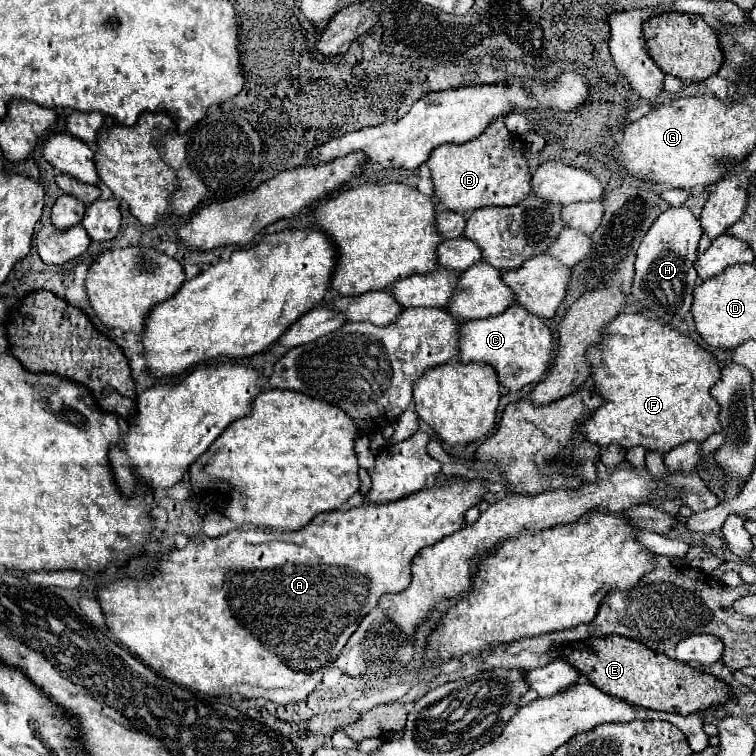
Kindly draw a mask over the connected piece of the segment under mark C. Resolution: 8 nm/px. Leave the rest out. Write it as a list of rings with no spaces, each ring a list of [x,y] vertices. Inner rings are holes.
[[[515,303],[489,319],[465,321],[459,329],[457,359],[463,363],[491,365],[499,377],[499,383],[507,391],[519,391],[521,387],[539,381],[547,371],[547,365],[553,359],[553,337],[543,319],[525,313],[525,309]]]

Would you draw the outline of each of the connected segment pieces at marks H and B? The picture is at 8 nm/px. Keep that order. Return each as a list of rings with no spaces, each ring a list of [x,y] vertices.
[[[671,207],[655,219],[637,249],[631,295],[639,305],[639,313],[647,317],[657,317],[669,327],[677,319],[683,319],[687,315],[693,301],[693,287],[697,283],[693,261],[697,259],[701,233],[703,229],[699,219],[695,219],[687,207]]]
[[[493,121],[477,139],[463,145],[441,145],[429,161],[435,197],[447,211],[469,213],[481,207],[511,207],[529,195],[531,175],[525,159],[525,143],[507,131],[503,121]]]

